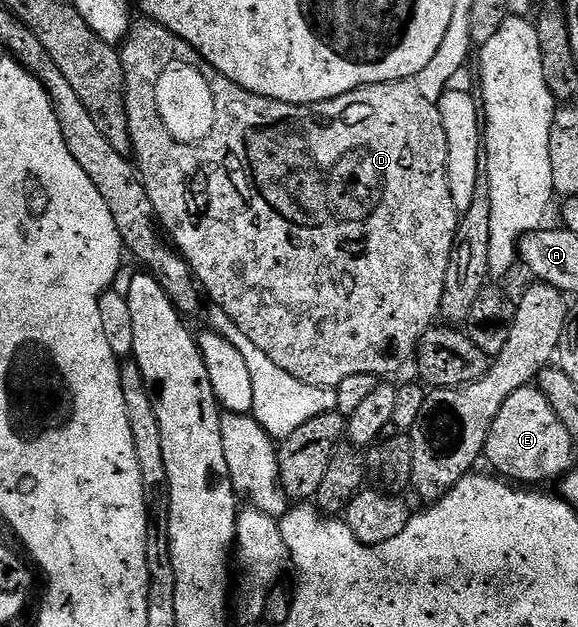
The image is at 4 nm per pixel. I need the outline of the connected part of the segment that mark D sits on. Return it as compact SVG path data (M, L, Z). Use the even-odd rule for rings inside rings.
M143 18L141 22L135 22L131 26L130 32L126 34L126 38L120 47L124 81L126 82L126 112L128 113L128 133L130 134L132 159L136 164L138 178L141 179L144 189L148 193L148 201L152 201L152 209L161 230L169 238L170 235L174 238L175 244L173 243L173 246L178 254L186 260L187 265L190 266L193 278L200 284L201 290L207 296L210 294L214 298L212 300L213 306L220 307L224 313L228 313L228 317L234 324L248 337L252 337L252 345L256 345L256 349L268 353L268 357L272 357L272 361L276 361L276 365L280 365L280 369L284 369L284 373L292 373L292 377L296 377L296 381L304 381L304 385L336 389L340 385L340 381L345 381L348 377L356 377L356 373L390 377L386 375L400 370L409 359L411 362L415 358L418 342L422 340L423 333L435 326L442 310L444 277L448 273L448 261L454 248L454 234L458 228L460 218L456 205L452 205L452 189L448 189L448 173L446 172L446 166L448 165L448 137L444 133L444 121L440 121L437 103L426 100L420 94L420 89L416 89L413 81L404 79L358 87L354 91L349 91L340 97L329 99L323 103L281 103L280 101L272 101L268 97L248 93L244 89L240 89L240 85L228 81L228 77L224 77L219 71L212 69L212 65L208 65L208 61L204 61L204 57L200 57L200 53L196 53L196 49L192 45L188 45L188 41L176 37L176 33L164 29L164 25L153 23L147 18ZM170 127L178 127L178 131L182 135L177 135Z

